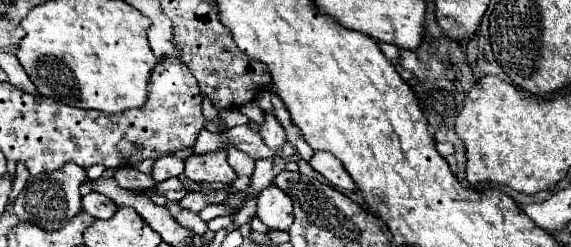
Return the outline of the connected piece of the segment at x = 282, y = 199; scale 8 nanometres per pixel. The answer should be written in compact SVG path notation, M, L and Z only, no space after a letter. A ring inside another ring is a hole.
M275 184L257 196L257 218L273 230L289 230L293 222L293 202Z

